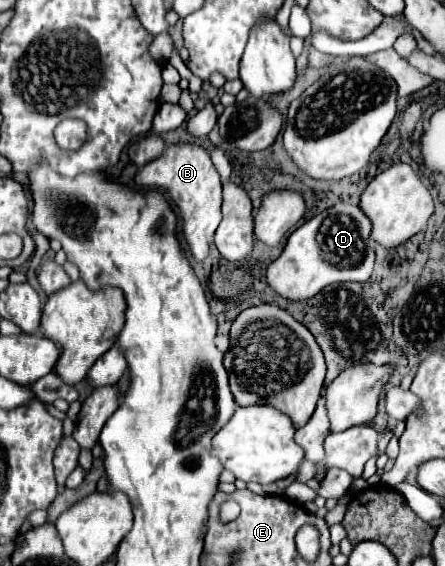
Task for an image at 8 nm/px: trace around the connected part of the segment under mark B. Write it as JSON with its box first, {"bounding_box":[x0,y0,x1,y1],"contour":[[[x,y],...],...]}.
{"bounding_box":[134,144,222,262],"contour":[[[172,144],[164,150],[162,158],[148,162],[134,178],[140,188],[158,188],[164,190],[170,200],[178,206],[184,238],[190,246],[190,252],[196,262],[204,262],[210,252],[210,242],[214,240],[214,232],[222,220],[220,206],[222,206],[222,184],[220,176],[206,154],[204,148],[196,144]]]}

